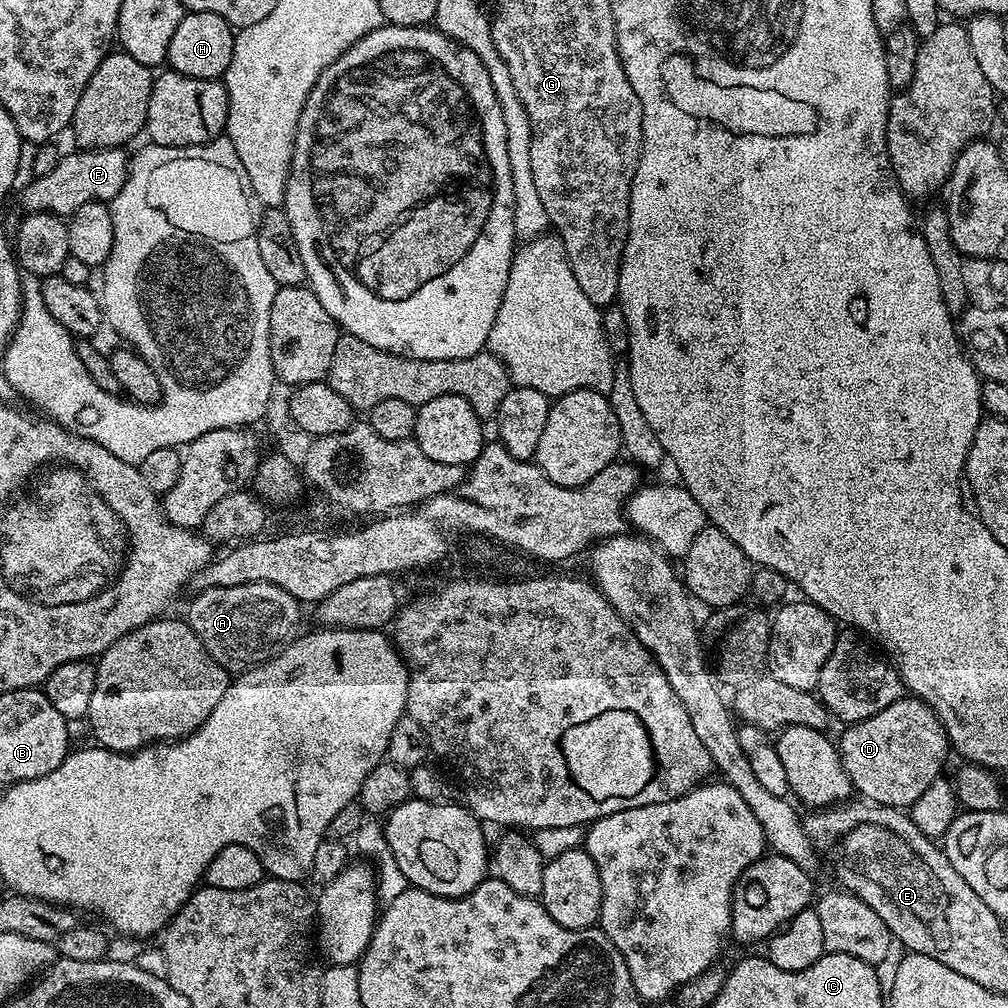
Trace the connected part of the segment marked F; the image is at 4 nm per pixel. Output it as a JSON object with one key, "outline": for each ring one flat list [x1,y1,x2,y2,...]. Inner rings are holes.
{"outline":[[85,148,61,155,58,166,50,174,29,179,29,184,20,192,20,204,25,213,52,212,65,218,74,214,78,206,86,202,103,200,111,202,122,190,128,177,130,156,124,148]]}

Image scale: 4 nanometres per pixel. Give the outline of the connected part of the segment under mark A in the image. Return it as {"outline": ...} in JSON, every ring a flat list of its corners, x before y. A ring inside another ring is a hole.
{"outline":[[273,584,205,588,188,604,186,622,202,638,202,646,229,673,239,674,286,650,300,628,301,601]]}

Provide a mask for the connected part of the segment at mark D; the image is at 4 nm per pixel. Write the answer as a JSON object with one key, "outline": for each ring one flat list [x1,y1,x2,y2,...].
{"outline":[[908,694,896,700,873,717,858,721,856,724,848,724,845,732,838,739,842,766,850,778,853,789,861,792,865,801,880,804,884,808,911,809,918,797,930,786,930,782,941,779,944,768,944,759,950,756,948,735,936,712,924,700,917,700,915,696]]}

